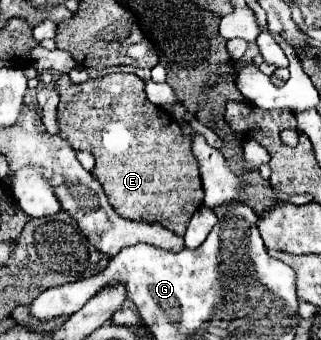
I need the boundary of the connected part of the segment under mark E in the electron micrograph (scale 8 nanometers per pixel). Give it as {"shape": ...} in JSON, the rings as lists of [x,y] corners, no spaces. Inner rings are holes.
{"shape":[[[112,73],[88,79],[80,85],[72,83],[68,75],[60,75],[54,83],[60,95],[58,127],[60,137],[70,141],[76,151],[88,151],[96,159],[92,175],[102,183],[110,205],[126,219],[156,221],[176,235],[184,235],[190,217],[200,209],[198,205],[198,161],[192,155],[190,139],[182,135],[180,125],[164,109],[152,105],[144,93],[144,81],[134,73]]]}

